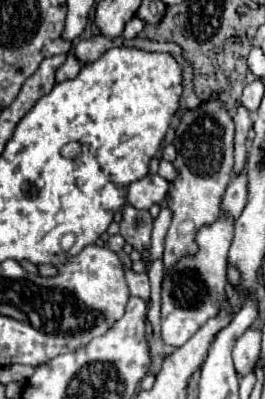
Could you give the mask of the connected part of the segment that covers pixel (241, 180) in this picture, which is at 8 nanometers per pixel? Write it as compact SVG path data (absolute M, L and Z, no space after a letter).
M240 172L230 180L230 184L226 188L226 194L222 198L224 214L238 218L238 214L246 206L246 194L248 194L248 180L246 180L246 174Z

